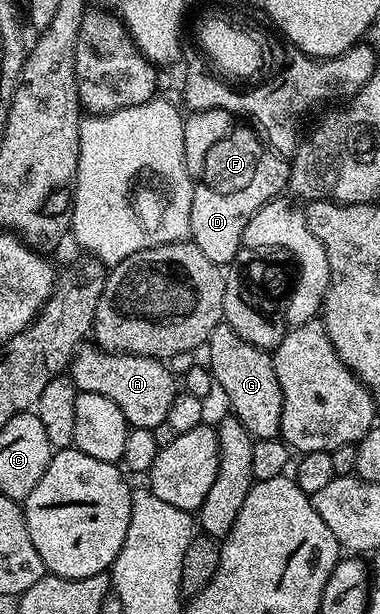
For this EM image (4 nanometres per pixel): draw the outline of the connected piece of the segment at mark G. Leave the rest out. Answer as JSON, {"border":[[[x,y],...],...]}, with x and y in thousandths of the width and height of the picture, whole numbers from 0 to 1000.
{"border":[[[595,526],[561,533],[545,549],[539,573],[574,638],[597,645],[597,653],[608,658],[605,671],[650,697],[663,713],[734,712],[745,645],[739,624],[729,624],[716,577],[705,570],[666,565],[666,559],[645,559],[645,552],[634,552],[634,546],[624,546],[624,539],[613,539],[613,533]]]}

